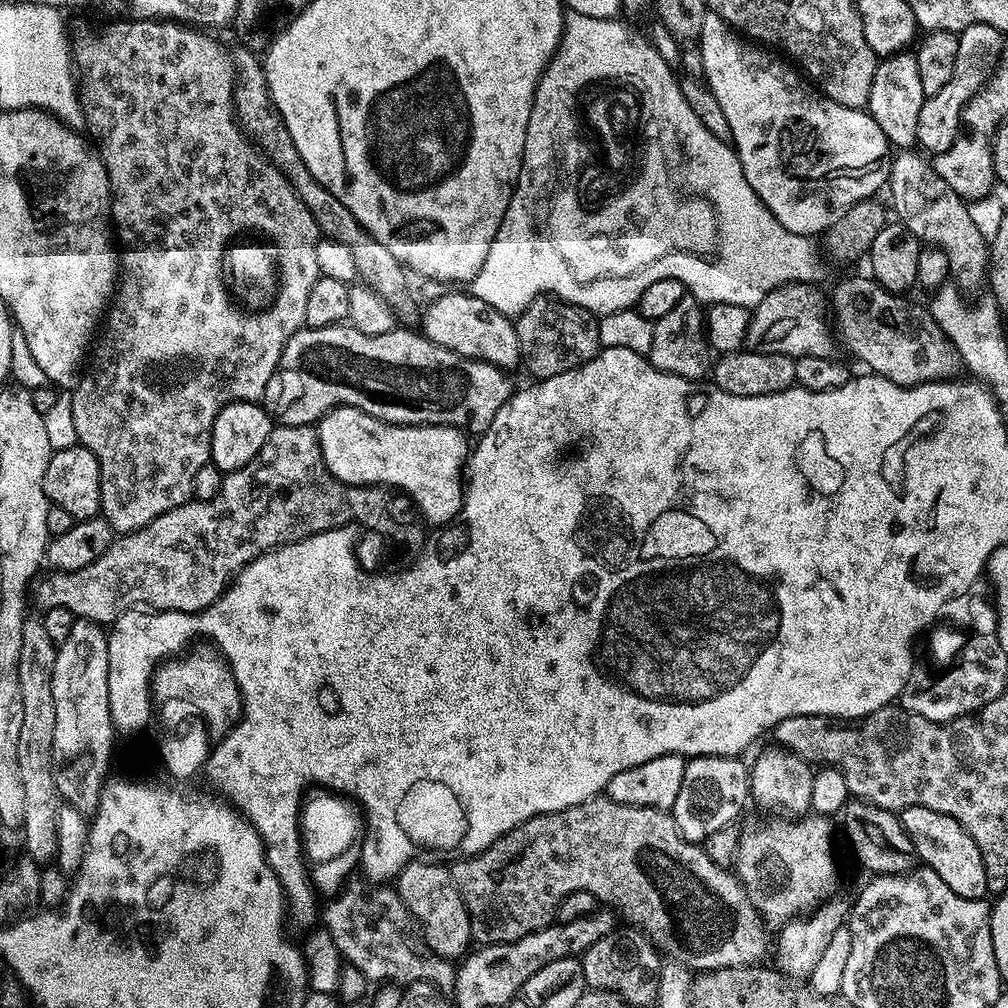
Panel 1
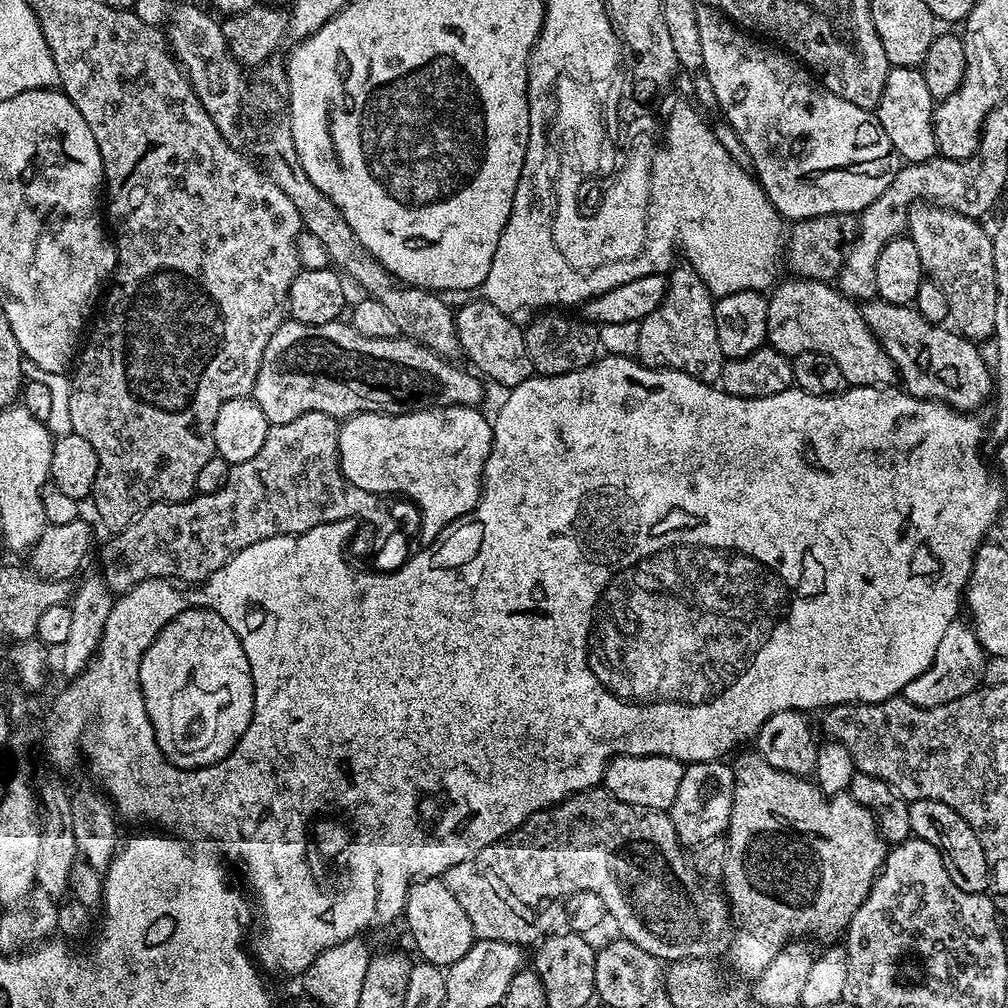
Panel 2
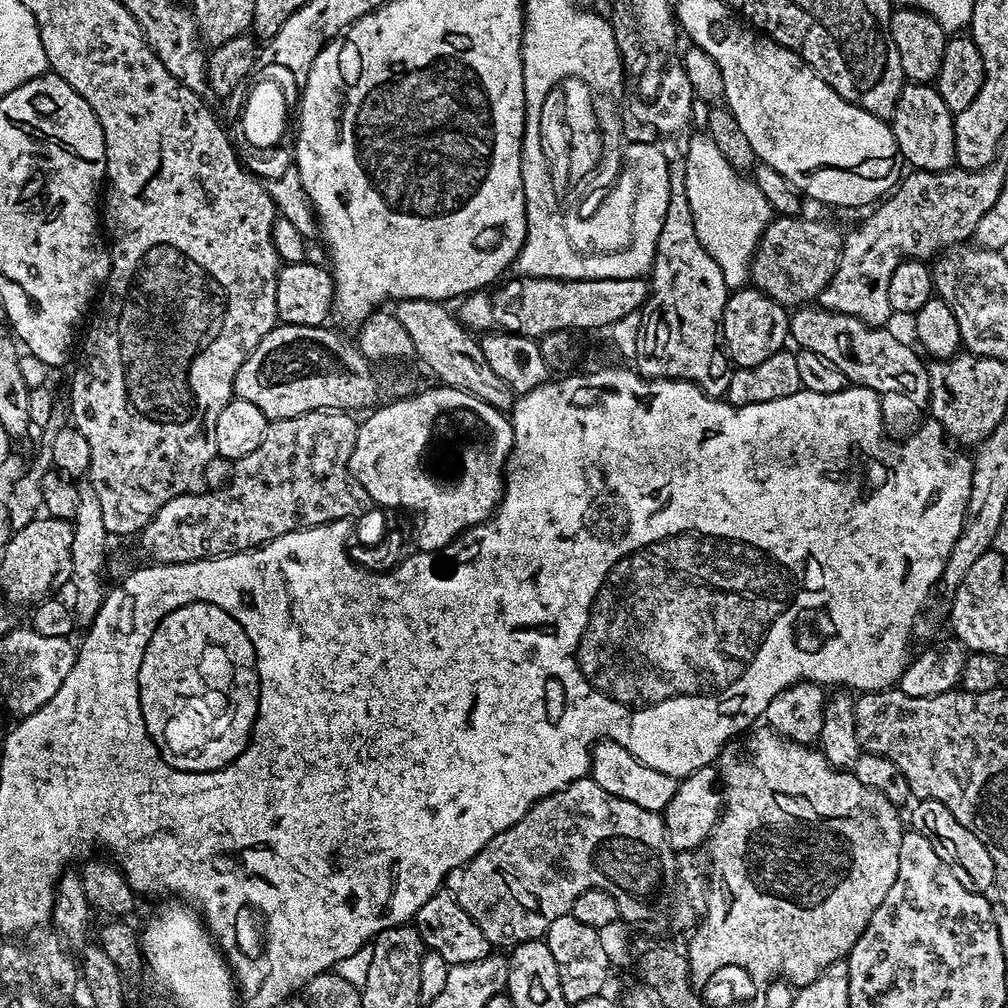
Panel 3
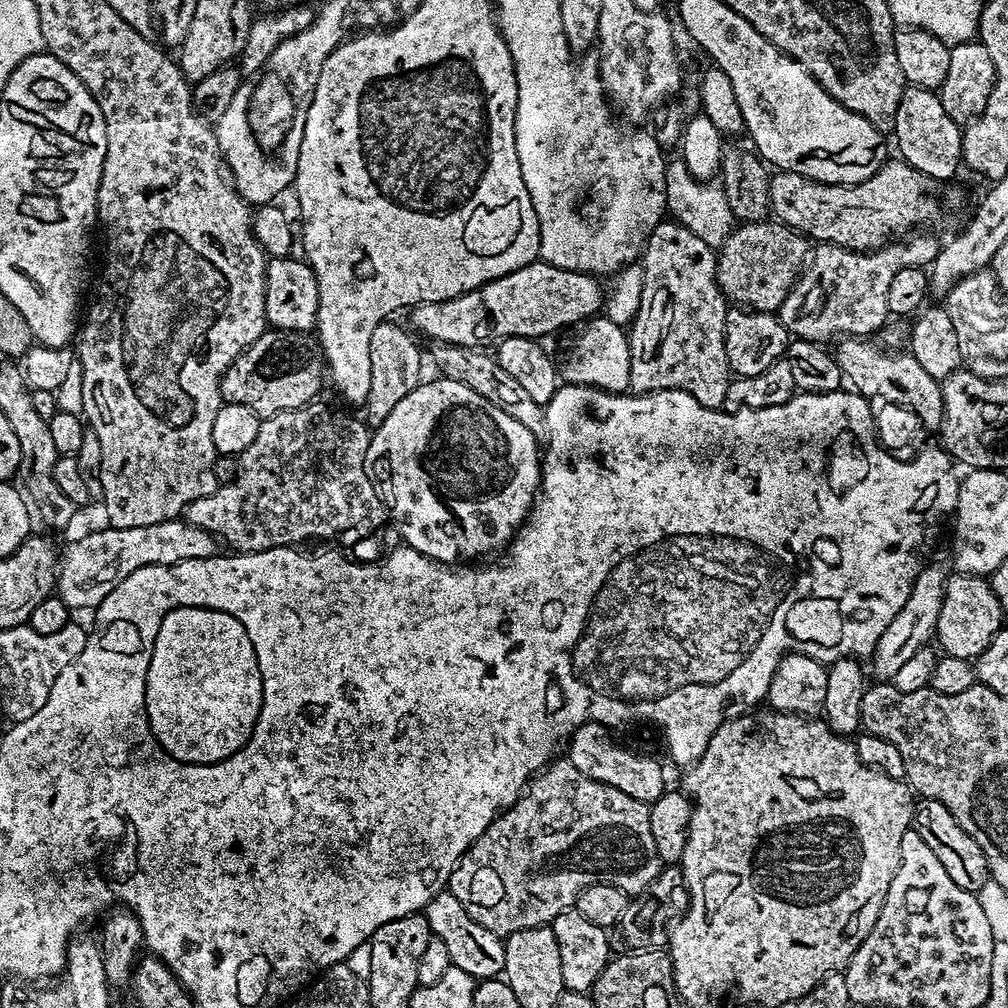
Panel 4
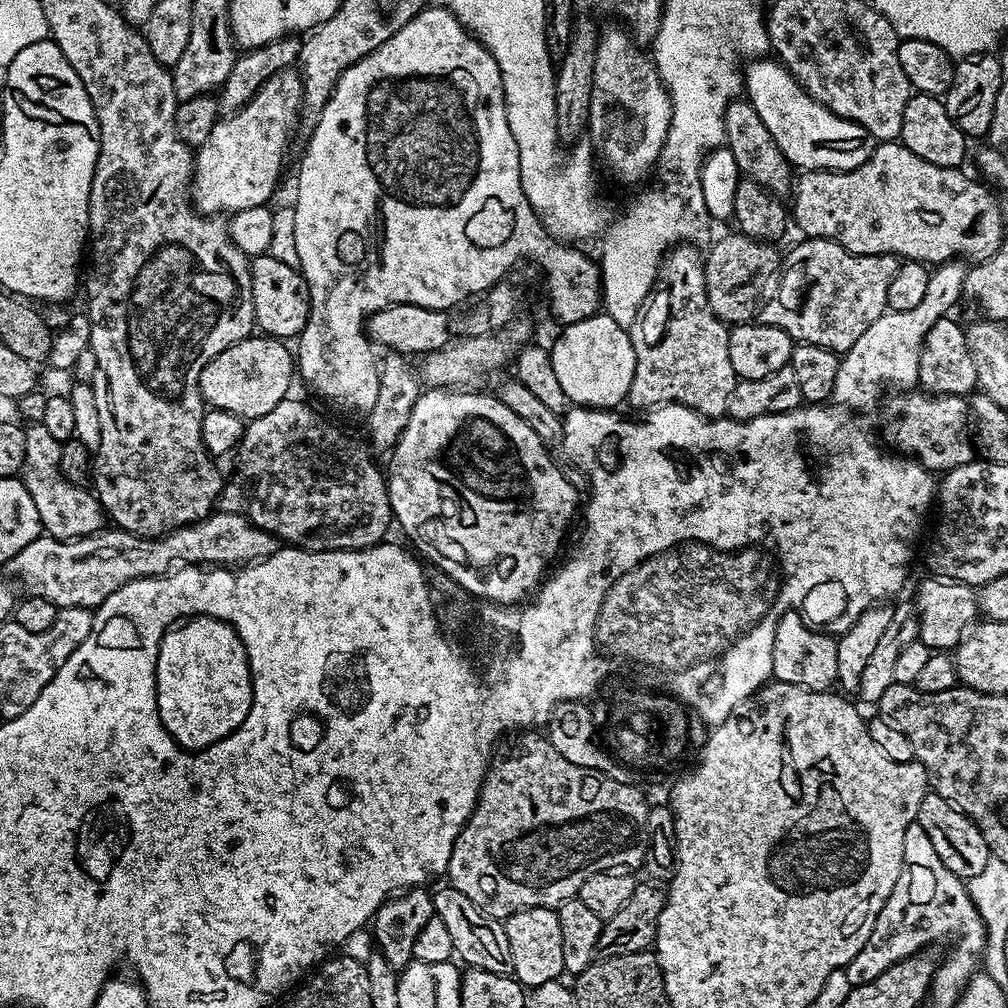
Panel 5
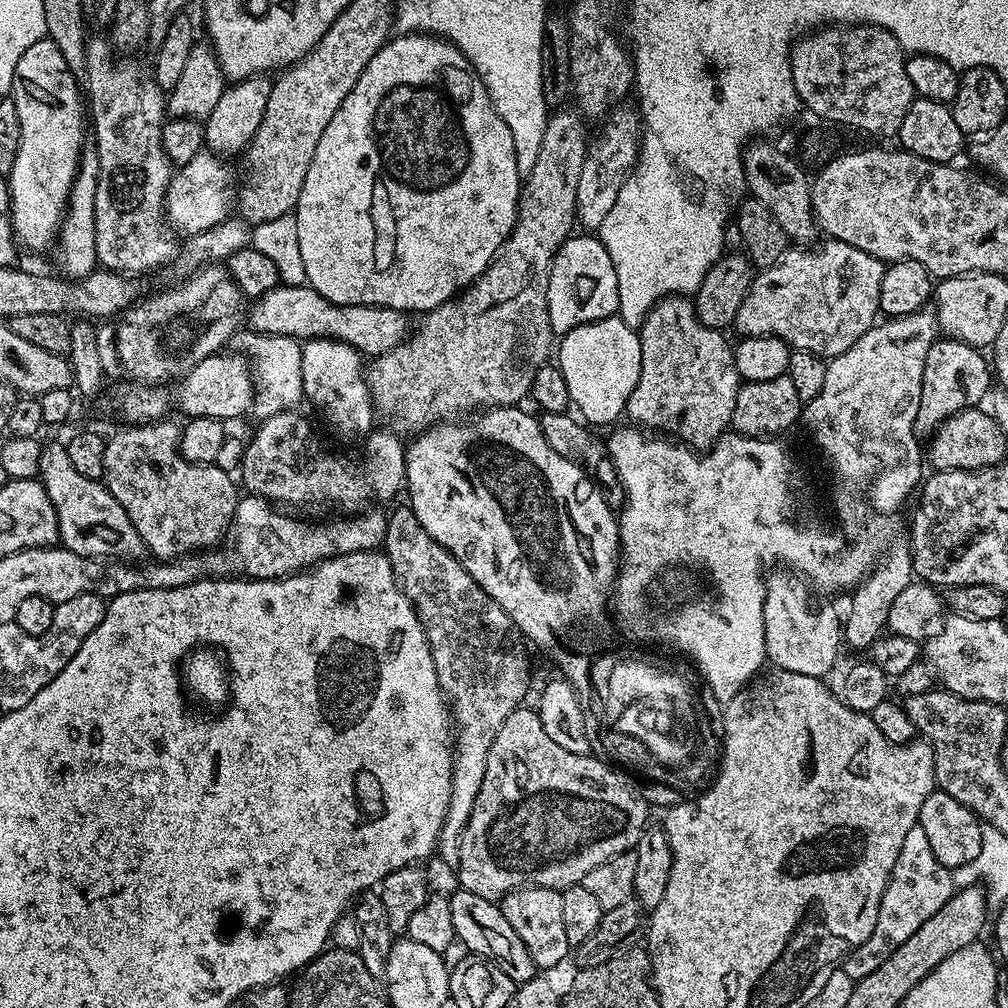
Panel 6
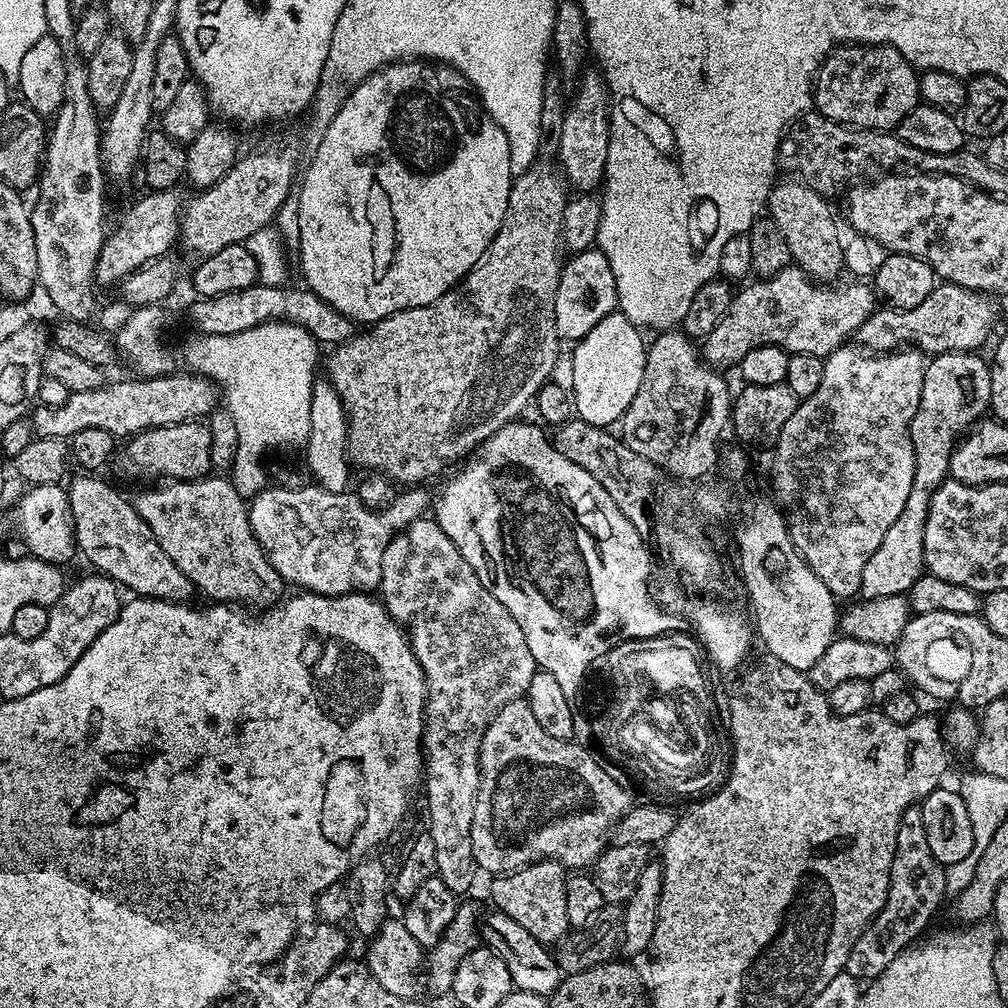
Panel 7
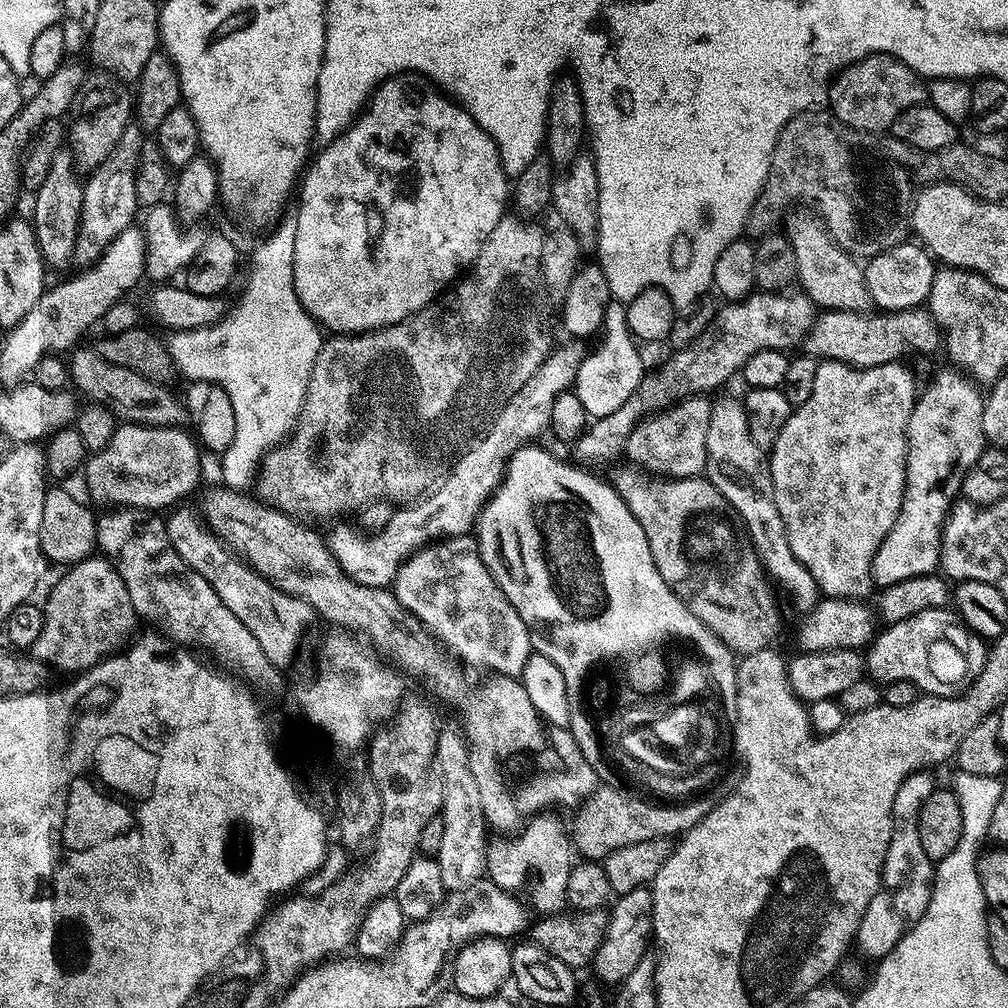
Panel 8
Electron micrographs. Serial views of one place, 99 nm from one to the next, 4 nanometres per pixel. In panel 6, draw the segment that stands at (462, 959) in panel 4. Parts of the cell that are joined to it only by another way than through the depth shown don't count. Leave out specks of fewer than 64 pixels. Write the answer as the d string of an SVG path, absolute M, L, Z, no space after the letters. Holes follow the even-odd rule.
M464 889L451 893L449 900L456 937L459 943L462 942L467 947L465 949L469 953L494 961L518 986L537 975L536 964L530 958L530 954L526 954L526 946L522 946L522 938L514 934L514 926L506 922L502 910L495 901Z

